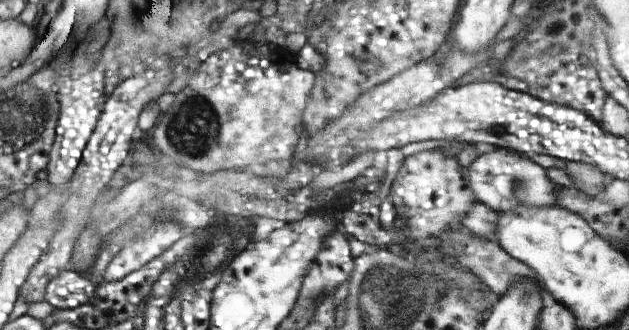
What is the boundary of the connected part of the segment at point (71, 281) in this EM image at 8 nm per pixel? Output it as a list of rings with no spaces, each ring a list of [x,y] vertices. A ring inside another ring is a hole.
[[[62,271],[60,275],[50,280],[48,287],[46,286],[44,299],[59,312],[84,305],[98,293],[102,292],[96,293],[94,283],[88,281],[86,277],[80,277],[78,273],[72,273],[72,271]]]

